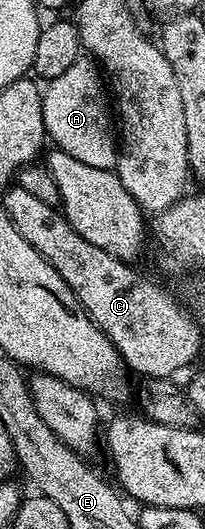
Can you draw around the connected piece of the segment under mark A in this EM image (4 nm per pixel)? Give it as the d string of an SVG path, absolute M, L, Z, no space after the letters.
M80 57L65 73L60 73L60 77L45 84L42 116L49 142L54 143L57 150L68 153L68 157L76 157L76 161L84 161L84 165L92 165L92 169L114 171L117 168L120 139L104 86L104 72L93 59Z

